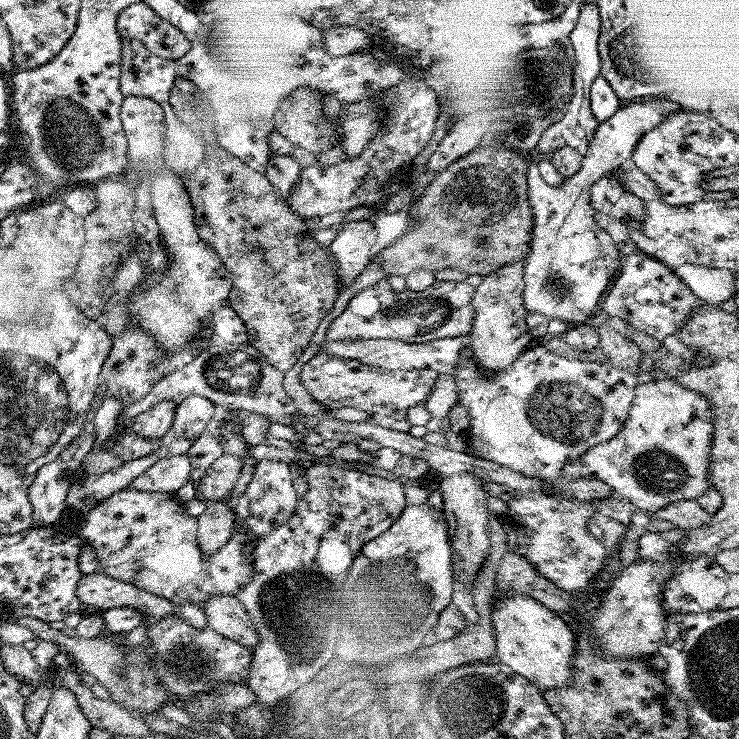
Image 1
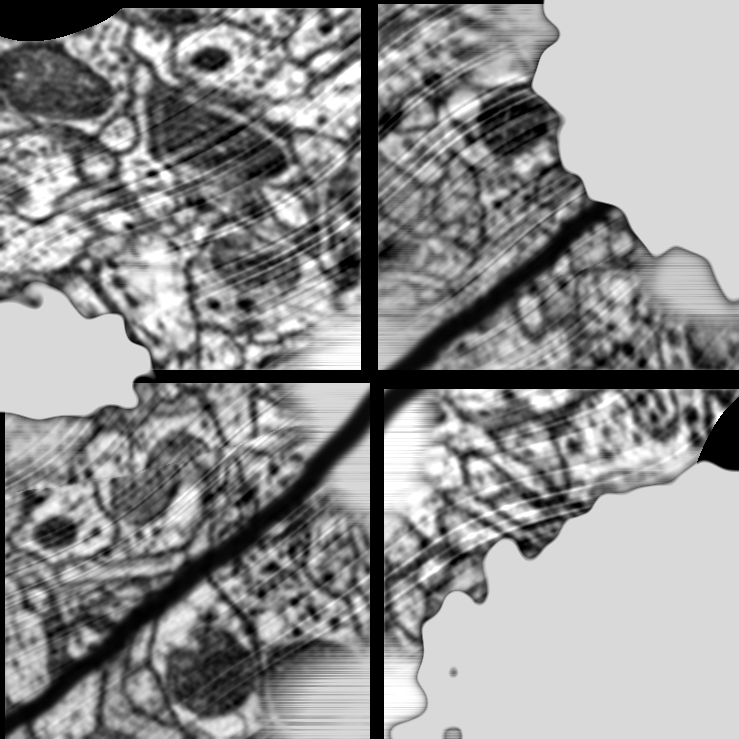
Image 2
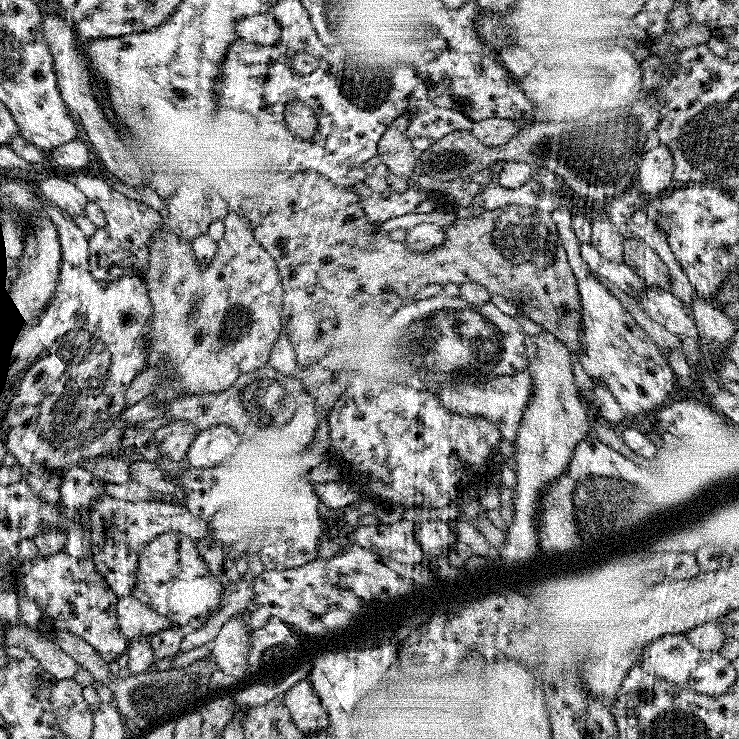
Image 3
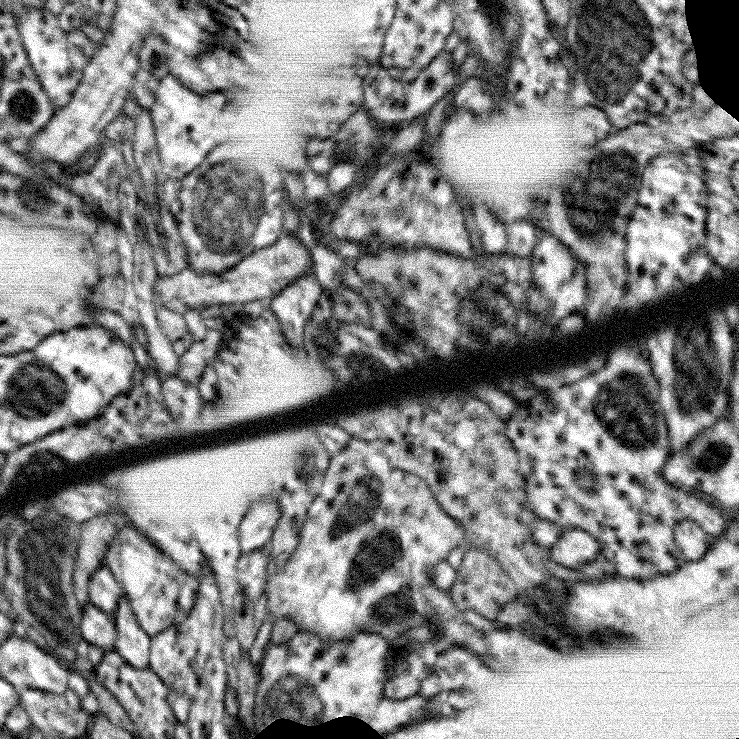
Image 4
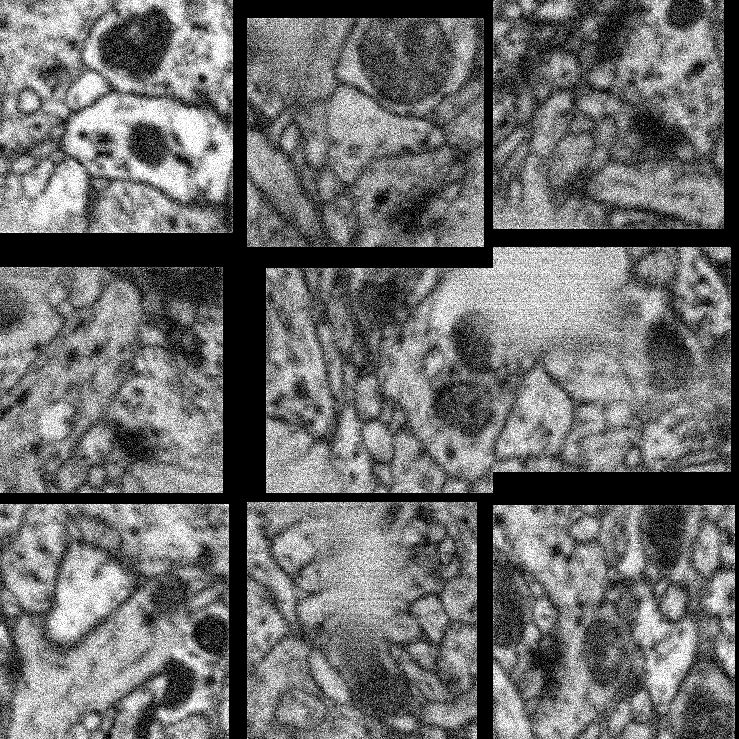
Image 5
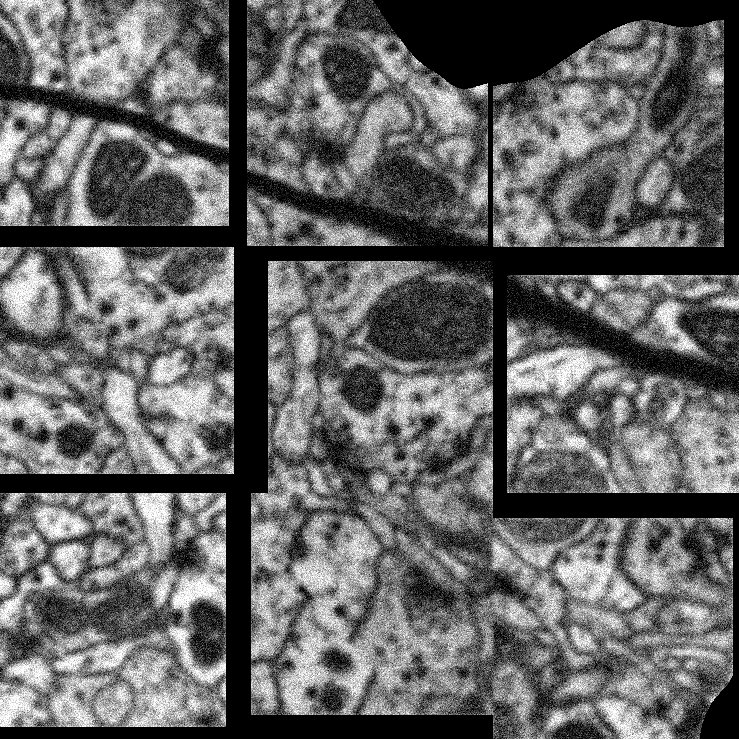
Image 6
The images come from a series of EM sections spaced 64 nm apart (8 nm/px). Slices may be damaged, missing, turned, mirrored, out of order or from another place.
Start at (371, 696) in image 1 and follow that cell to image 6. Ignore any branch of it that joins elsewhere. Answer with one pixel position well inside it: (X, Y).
(259, 681)

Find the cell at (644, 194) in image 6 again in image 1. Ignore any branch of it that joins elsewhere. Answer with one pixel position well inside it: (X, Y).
(603, 103)

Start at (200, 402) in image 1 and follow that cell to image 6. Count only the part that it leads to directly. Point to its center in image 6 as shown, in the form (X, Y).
(167, 369)

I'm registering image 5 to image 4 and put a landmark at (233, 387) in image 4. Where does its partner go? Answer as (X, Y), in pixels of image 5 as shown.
(631, 69)

